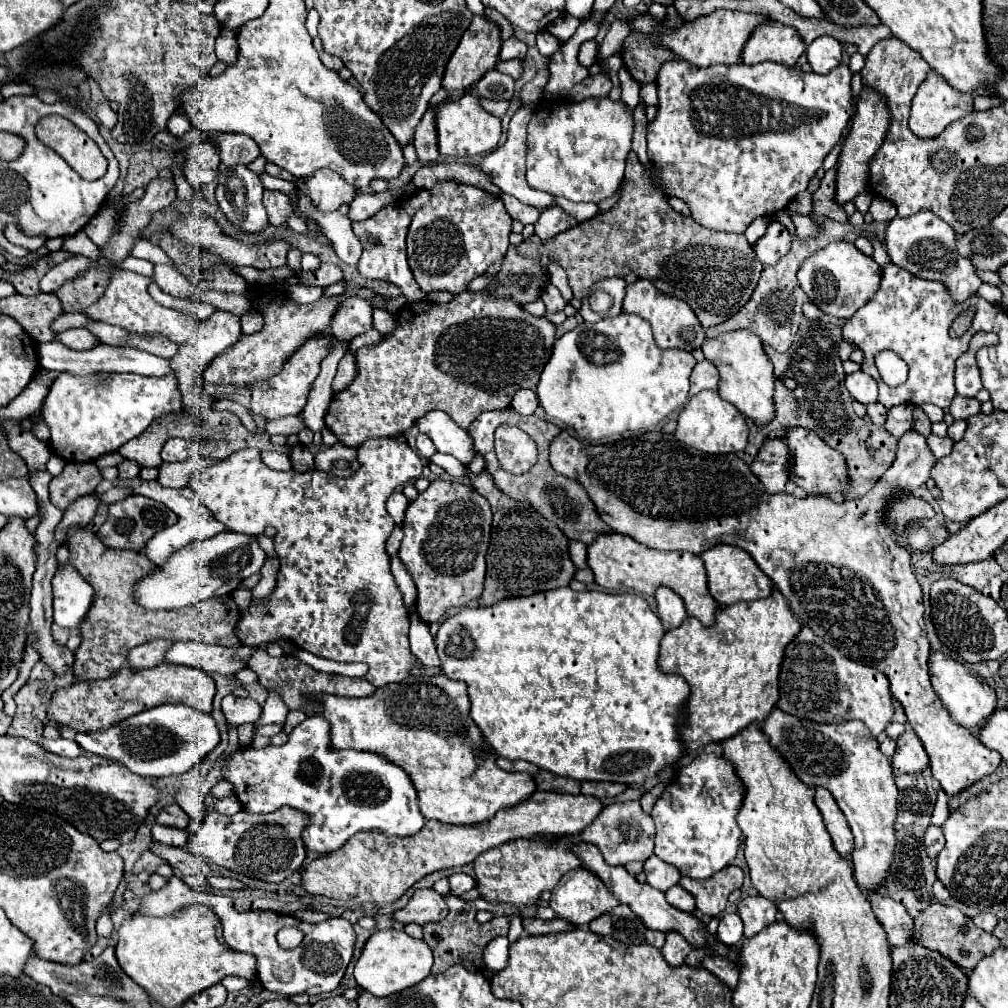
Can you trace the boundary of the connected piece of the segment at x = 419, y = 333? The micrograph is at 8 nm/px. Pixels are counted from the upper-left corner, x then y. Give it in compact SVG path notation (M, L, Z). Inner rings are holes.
M463 291L447 305L409 303L397 313L397 329L383 337L379 345L357 349L357 377L345 389L333 395L329 413L325 415L327 429L347 447L361 447L367 439L397 437L407 433L415 419L431 409L447 409L447 415L467 429L483 411L511 407L515 391L535 389L539 375L551 355L555 343L555 325L545 317L525 313L517 303L495 299L487 291Z

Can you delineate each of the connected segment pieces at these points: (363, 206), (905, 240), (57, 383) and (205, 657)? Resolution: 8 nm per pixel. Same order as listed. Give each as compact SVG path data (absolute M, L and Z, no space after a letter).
M395 187L395 189L387 189L385 193L361 193L355 195L355 199L351 201L351 211L349 211L349 219L351 221L363 221L369 219L371 215L379 213L383 205L391 205L395 201L399 201L405 195L405 187Z
M919 211L911 217L895 217L885 233L885 245L895 265L901 269L927 279L941 281L955 303L963 303L981 287L979 277L975 275L975 267L969 259L961 257L955 249L955 231L943 219L939 219L933 211Z
M59 373L43 403L41 413L51 431L49 449L53 455L61 457L65 463L93 463L101 455L115 453L119 451L123 443L139 437L153 423L153 419L165 413L177 413L183 407L175 375L157 379L157 377L143 377L135 373L115 373L111 375L111 381L101 381L101 379L103 379L103 373L95 373L89 377L75 377L69 373Z
M175 641L165 653L165 661L173 665L191 665L199 667L205 673L235 675L239 669L247 667L251 647L243 645L239 649L227 649L217 645L207 645L199 641Z

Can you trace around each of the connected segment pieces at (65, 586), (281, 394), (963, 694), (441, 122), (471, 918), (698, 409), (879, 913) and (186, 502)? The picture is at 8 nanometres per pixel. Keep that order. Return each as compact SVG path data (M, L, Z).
M61 565L53 577L53 619L59 627L79 629L79 623L87 617L95 591L79 577L73 567Z
M313 337L309 339L283 367L283 371L275 377L271 377L269 381L261 381L253 385L253 397L251 397L251 411L253 415L261 415L263 419L273 417L289 417L289 415L297 415L301 413L301 409L307 403L307 395L309 395L309 387L315 381L317 373L319 373L319 363L321 359L327 355L327 339L325 337Z
M933 653L929 657L929 671L931 671L931 683L933 689L937 693L937 697L941 699L943 707L947 707L951 719L955 723L959 723L961 727L969 729L971 733L977 731L979 727L983 727L983 723L991 717L991 713L997 709L997 695L995 691L981 681L979 675L967 671L961 663L945 657L943 653Z
M467 93L463 99L459 101L451 101L451 103L439 103L437 105L437 137L439 137L439 153L447 155L447 157L463 157L463 153L467 155L481 155L481 153L489 153L499 145L501 139L501 119L487 113L477 95Z
M447 893L445 895L445 903L449 907L449 913L445 919L441 919L439 923L425 923L423 925L423 941L431 947L435 963L431 973L445 973L451 965L463 965L469 971L485 971L485 965L481 961L481 953L485 949L485 945L499 937L499 935L507 935L507 929L493 929L497 923L491 921L489 929L483 929L481 923L475 919L475 907L467 901L463 901L461 897L457 897L455 893Z
M703 391L695 397L689 399L687 407L681 411L679 419L677 419L677 431L675 437L679 441L683 441L689 447L695 447L703 453L737 453L741 449L747 447L747 439L749 439L749 429L745 425L745 417L743 413L737 411L737 407L733 407L731 403L723 401L717 391Z
M871 893L871 907L883 929L887 931L887 939L893 947L909 943L913 935L913 917L907 913L907 909L901 903L895 903L891 897L885 897L883 893Z
M117 477L117 479L113 481L113 487L117 487L117 489L127 489L127 491L131 491L133 495L145 495L145 497L151 497L151 499L155 499L155 501L161 501L161 503L165 503L173 513L177 513L179 521L177 521L175 525L171 525L171 527L155 533L155 535L147 541L145 549L141 551L141 553L143 553L153 565L157 565L157 567L159 567L163 561L167 561L175 551L179 551L181 547L185 547L187 543L191 543L191 541L201 541L203 535L213 537L213 535L217 535L217 533L221 533L221 531L225 529L225 525L219 523L219 521L207 511L207 507L203 507L203 505L199 503L199 499L195 497L195 491L191 491L189 487L183 487L183 489L165 489L165 487L161 487L157 481L143 481L143 479L139 479L139 477L135 477L135 479L121 479L121 477Z

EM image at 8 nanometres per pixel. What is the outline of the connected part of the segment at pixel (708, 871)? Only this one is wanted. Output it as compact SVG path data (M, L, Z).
M713 753L689 757L689 763L679 769L651 811L657 825L655 855L693 879L709 879L731 865L743 837L735 823L743 793L743 783L723 757Z

